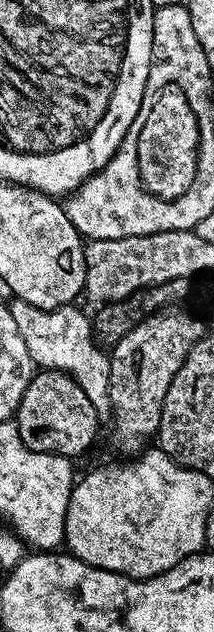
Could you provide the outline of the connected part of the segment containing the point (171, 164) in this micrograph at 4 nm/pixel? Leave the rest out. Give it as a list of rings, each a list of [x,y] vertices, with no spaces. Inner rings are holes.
[[[169,92],[157,102],[159,111],[155,113],[155,119],[151,127],[139,131],[137,142],[137,158],[139,159],[139,177],[143,180],[143,186],[154,196],[163,200],[171,200],[180,196],[191,185],[197,170],[198,157],[194,151],[182,152],[177,145],[187,136],[187,131],[197,129],[197,118],[187,111],[187,99],[183,92]],[[151,143],[159,144],[155,152],[159,156],[147,156]]]

